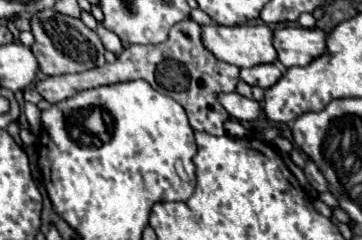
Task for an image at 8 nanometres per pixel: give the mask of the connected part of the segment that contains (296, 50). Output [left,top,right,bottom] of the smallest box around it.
[274,27,326,65]

